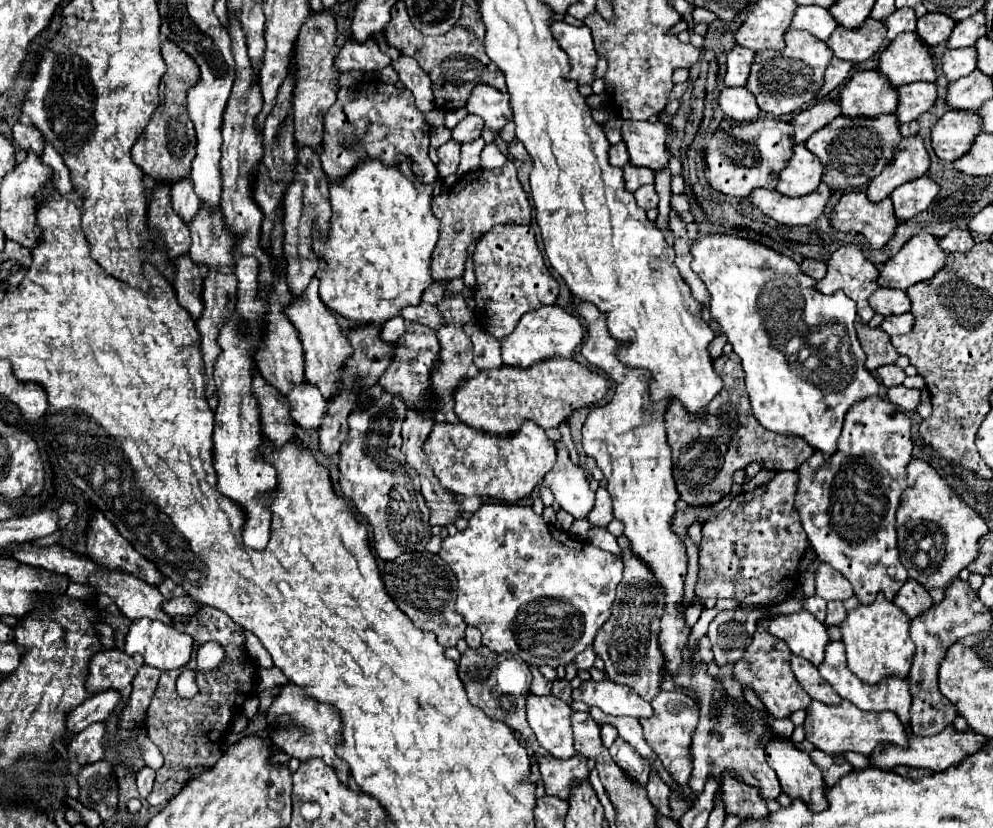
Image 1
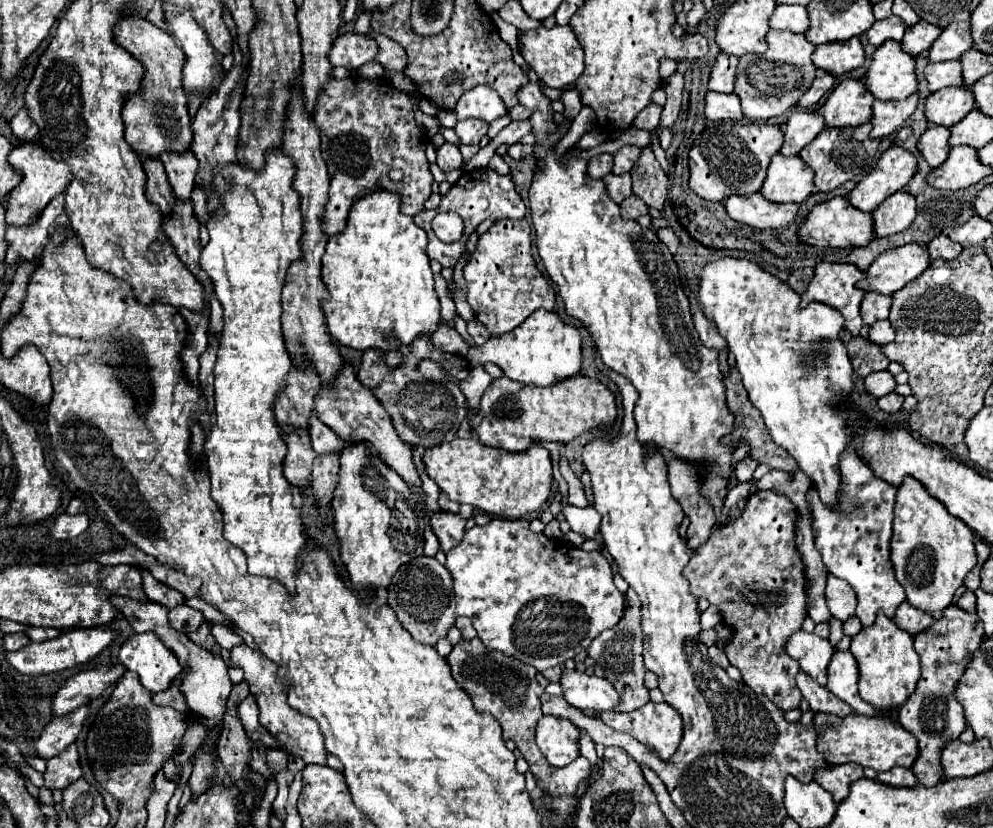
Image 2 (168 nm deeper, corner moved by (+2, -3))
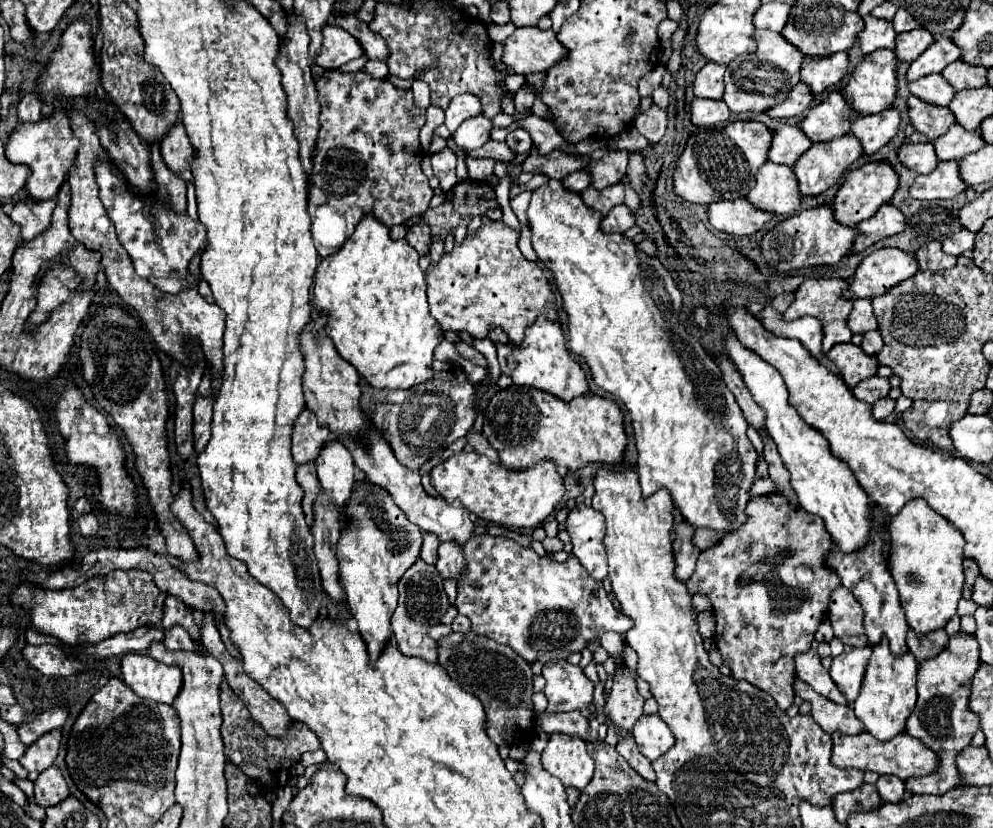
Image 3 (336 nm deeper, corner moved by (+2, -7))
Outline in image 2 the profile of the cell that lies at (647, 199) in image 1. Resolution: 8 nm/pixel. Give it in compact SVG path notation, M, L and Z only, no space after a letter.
M635 195L627 197L619 207L621 207L621 217L623 219L639 219L641 215L645 215L649 211L649 207Z

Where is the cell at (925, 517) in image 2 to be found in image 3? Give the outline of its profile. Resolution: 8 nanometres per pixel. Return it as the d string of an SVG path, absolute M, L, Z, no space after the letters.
M925 499L907 501L905 507L891 517L889 535L889 571L899 589L909 627L917 635L945 627L957 611L957 601L961 599L965 581L963 535L953 523L935 513Z

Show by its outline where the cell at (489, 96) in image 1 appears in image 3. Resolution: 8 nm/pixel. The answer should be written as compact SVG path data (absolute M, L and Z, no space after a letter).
M467 93L457 95L445 111L445 125L453 133L465 119L475 117L475 115L481 115L479 99L475 99L475 95L467 95Z

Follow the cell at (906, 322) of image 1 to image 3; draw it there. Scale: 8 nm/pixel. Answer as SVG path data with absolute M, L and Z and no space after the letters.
M875 329L875 331L871 331L871 333L865 333L861 347L863 347L863 351L865 351L867 355L877 355L877 353L881 351L881 347L883 347L881 331Z

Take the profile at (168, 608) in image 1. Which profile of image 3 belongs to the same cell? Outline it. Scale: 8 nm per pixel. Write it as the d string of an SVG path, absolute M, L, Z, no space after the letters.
M175 625L175 627L167 629L167 635L165 635L163 643L165 643L167 649L193 651L193 639L191 639L191 635L187 633L187 629L181 627L181 625Z

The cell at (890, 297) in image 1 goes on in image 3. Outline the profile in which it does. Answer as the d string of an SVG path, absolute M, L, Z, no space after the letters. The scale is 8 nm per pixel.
M855 299L853 311L849 315L849 329L853 333L867 333L877 329L877 319L873 315L871 299Z

